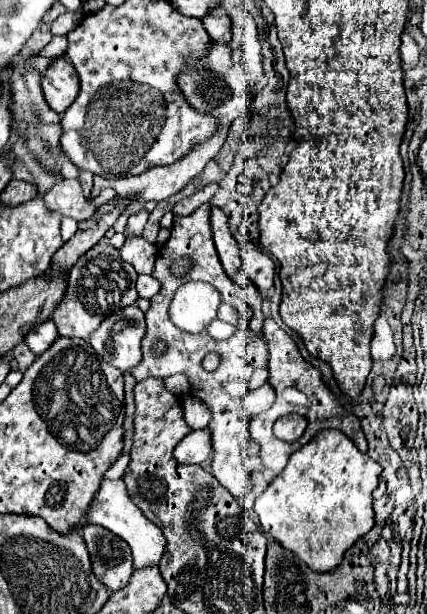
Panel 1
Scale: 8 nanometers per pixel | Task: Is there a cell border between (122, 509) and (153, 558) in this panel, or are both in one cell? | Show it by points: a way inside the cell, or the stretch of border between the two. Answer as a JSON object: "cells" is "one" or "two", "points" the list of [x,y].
{"cells":"one","points":[[141,533]]}

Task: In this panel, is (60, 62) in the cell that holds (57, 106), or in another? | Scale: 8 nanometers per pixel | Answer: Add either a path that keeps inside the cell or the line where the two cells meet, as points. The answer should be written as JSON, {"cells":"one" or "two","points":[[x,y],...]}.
{"cells":"one","points":[[65,90],[57,82]]}

